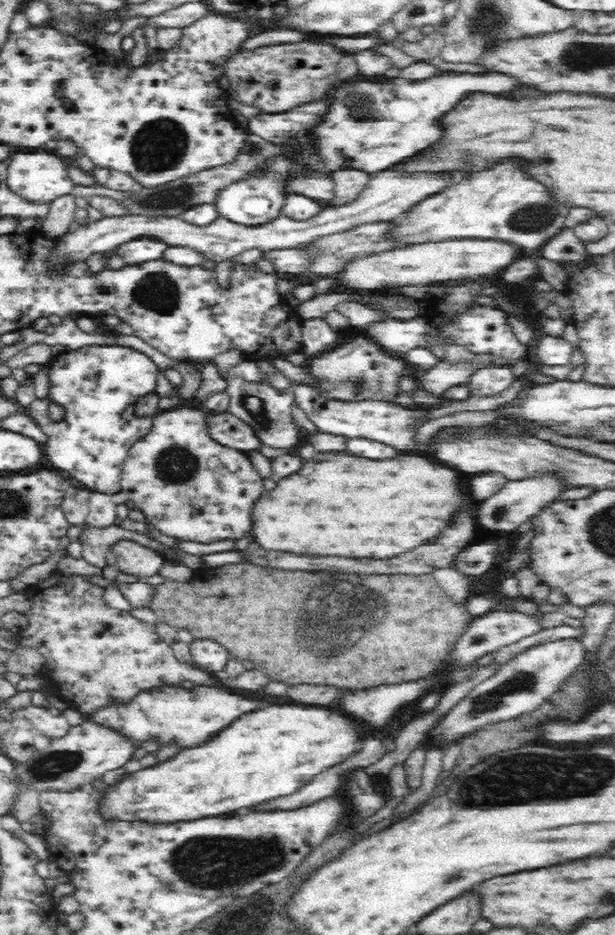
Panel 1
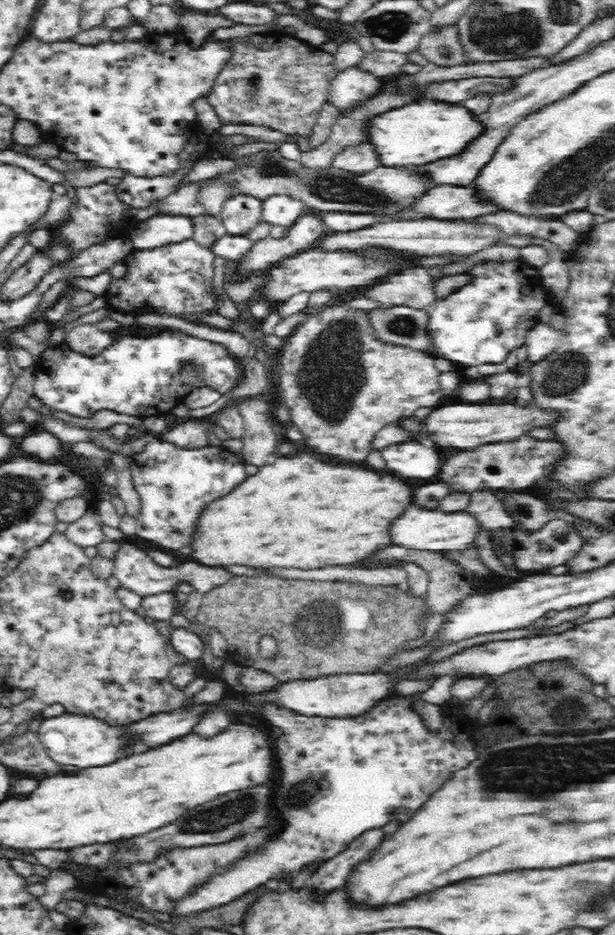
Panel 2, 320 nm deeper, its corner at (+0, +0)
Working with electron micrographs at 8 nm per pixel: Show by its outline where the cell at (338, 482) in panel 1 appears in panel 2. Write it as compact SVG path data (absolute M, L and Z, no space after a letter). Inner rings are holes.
M296 454L292 458L278 458L270 466L262 466L256 476L242 482L232 494L211 502L200 518L200 538L196 538L194 558L208 566L244 564L264 568L302 568L318 570L324 566L348 566L372 558L380 550L394 546L392 522L412 504L412 488L402 484L406 480L376 474L362 466L342 466L320 462L312 454Z

